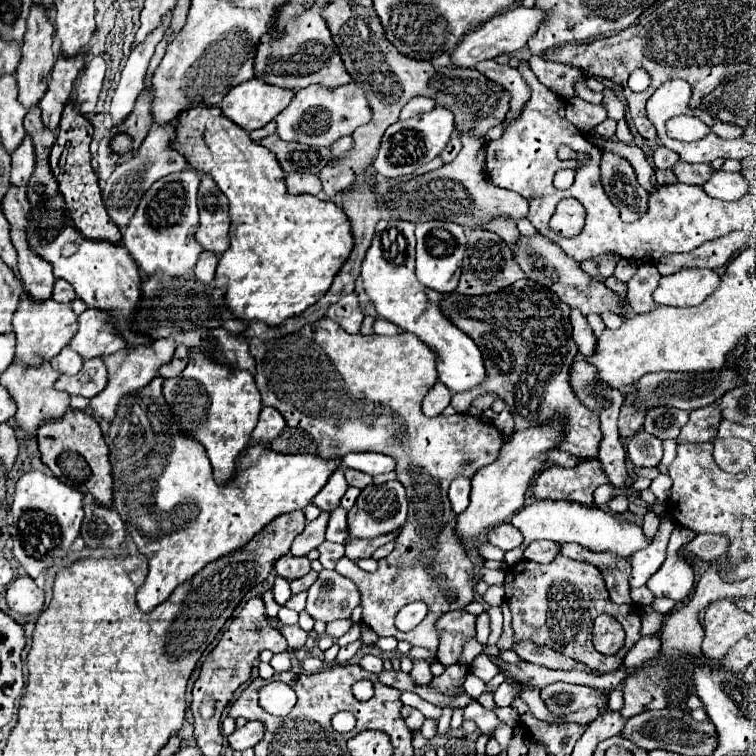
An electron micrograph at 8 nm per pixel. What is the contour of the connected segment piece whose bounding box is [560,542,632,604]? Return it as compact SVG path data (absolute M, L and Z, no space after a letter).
M566 542L560 544L560 554L574 558L574 560L584 560L602 570L602 576L606 580L606 588L610 598L616 604L632 604L630 600L630 586L628 586L628 576L630 576L630 560L626 558L614 558L614 554L596 554L590 552L578 544Z

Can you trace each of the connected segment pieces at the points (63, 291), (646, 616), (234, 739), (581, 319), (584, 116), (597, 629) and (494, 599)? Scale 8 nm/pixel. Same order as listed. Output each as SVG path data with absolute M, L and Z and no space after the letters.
M56 280L52 298L58 302L72 302L76 298L76 294L74 294L74 288L70 284L66 284L64 280Z
M642 606L640 608L640 620L642 620L642 636L654 636L658 634L660 626L662 626L662 614L656 612L652 606Z
M246 722L242 728L236 728L230 736L228 736L228 744L232 750L246 750L246 748L254 748L264 734L264 726L260 722Z
M572 310L570 322L572 322L572 338L578 344L578 350L584 356L590 356L594 352L594 348L596 348L596 336L592 334L586 316L580 310Z
M574 98L574 102L566 104L566 120L572 122L582 134L592 132L600 122L604 122L606 108L602 104L590 104L582 98Z
M600 614L594 620L594 646L602 654L616 654L624 646L624 630L618 620L610 618L608 614Z
M498 584L498 586L490 586L488 592L484 594L484 602L490 604L490 606L498 606L504 602L504 586Z

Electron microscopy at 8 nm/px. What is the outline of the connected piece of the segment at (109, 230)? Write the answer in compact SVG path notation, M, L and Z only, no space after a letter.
M68 102L58 126L58 138L50 152L52 172L60 184L60 194L66 200L66 206L70 210L70 216L74 218L78 232L82 232L86 238L92 240L112 240L114 244L118 244L122 240L122 234L104 208L98 188L98 176L90 166L90 142L92 142L92 124L76 110L72 102Z

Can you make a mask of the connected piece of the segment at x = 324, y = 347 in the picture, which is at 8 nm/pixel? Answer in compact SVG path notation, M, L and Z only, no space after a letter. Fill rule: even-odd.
M322 318L314 324L304 326L300 332L262 342L260 338L250 338L250 354L256 360L256 386L262 394L262 404L276 408L288 426L306 430L318 442L318 456L332 460L342 458L348 452L382 452L396 460L398 480L406 488L408 496L408 520L402 526L396 548L382 560L378 560L378 570L360 570L350 558L340 558L336 572L350 578L360 592L362 622L370 626L378 636L394 636L396 640L406 640L412 646L424 646L430 652L438 648L436 620L450 612L468 606L474 600L474 564L466 556L466 548L458 536L454 536L456 514L448 500L448 486L458 476L472 478L480 468L492 464L504 442L502 434L486 424L480 417L456 413L452 416L428 418L422 414L422 398L438 380L436 376L436 354L422 344L414 334L402 332L398 336L362 336L348 334L336 322ZM372 406L382 406L374 412ZM422 600L428 606L426 618L412 630L400 632L394 626L396 612L414 602Z

